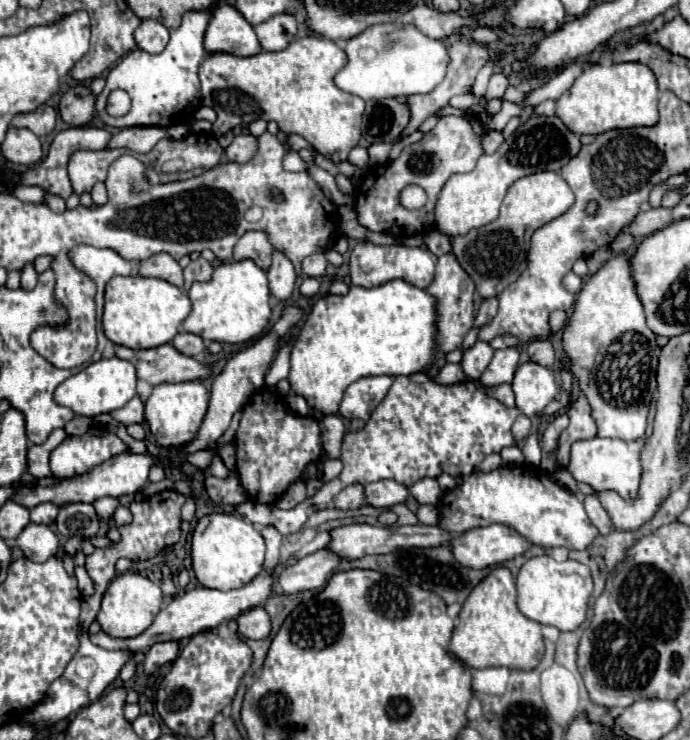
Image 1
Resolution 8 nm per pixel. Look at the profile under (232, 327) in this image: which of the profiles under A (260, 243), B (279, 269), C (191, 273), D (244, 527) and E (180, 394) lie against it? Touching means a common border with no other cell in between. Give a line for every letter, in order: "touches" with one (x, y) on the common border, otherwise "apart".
A: touches (253, 262)
B: touches (268, 286)
C: touches (201, 281)
D: apart
E: apart

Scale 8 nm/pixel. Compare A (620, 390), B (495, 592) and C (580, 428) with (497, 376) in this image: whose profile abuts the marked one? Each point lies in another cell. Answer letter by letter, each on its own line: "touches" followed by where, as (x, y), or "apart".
A: apart
B: apart
C: apart

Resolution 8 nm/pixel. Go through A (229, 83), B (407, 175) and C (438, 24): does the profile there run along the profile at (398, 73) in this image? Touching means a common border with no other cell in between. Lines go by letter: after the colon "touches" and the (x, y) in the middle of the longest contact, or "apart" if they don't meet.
A: touches (340, 70)
B: apart
C: touches (421, 30)

